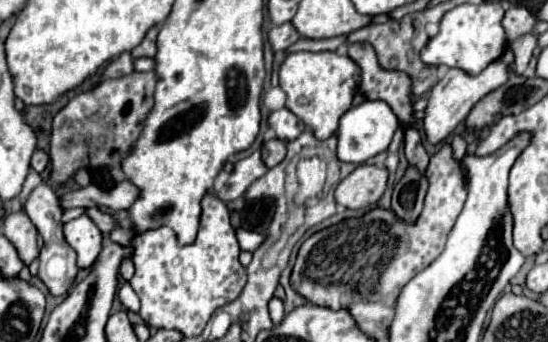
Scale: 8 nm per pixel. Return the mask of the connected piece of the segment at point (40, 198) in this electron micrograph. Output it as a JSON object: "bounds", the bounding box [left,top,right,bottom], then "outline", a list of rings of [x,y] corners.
{"bounds":[25,183,79,297],"outline":[[[41,183],[39,187],[35,187],[25,203],[25,213],[29,215],[31,223],[35,223],[39,235],[43,237],[43,249],[39,255],[39,279],[47,285],[51,295],[55,295],[55,297],[67,295],[67,291],[75,283],[79,267],[77,267],[77,255],[75,255],[73,247],[69,247],[69,243],[63,237],[63,223],[61,223],[63,211],[59,207],[59,199],[57,199],[55,191],[47,183]]]}

